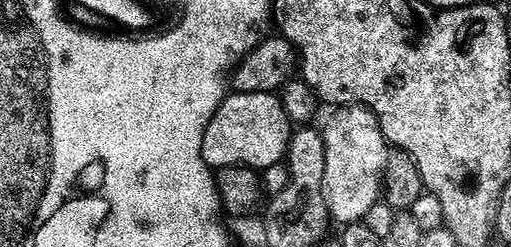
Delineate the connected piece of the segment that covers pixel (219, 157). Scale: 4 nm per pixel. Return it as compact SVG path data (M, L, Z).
M228 92L217 111L205 127L201 151L205 163L212 167L221 165L248 165L263 170L284 160L291 141L293 122L287 117L282 96L275 93Z

